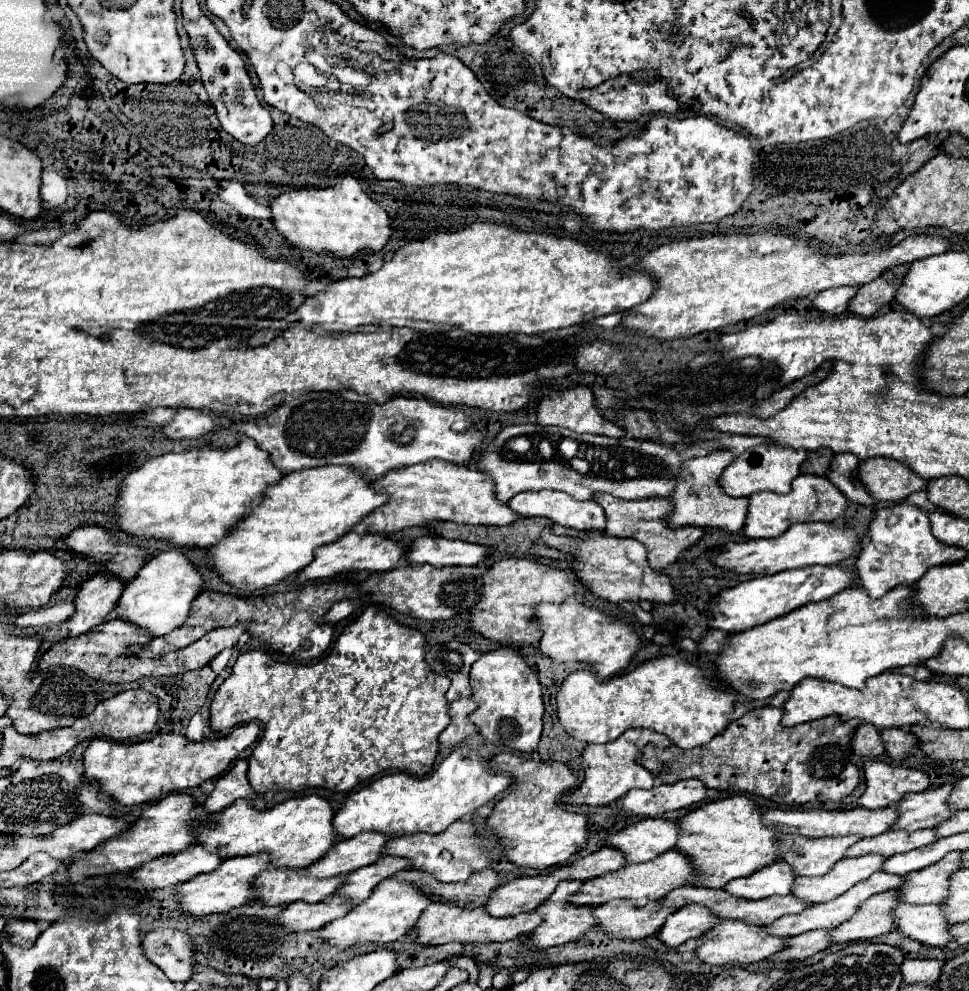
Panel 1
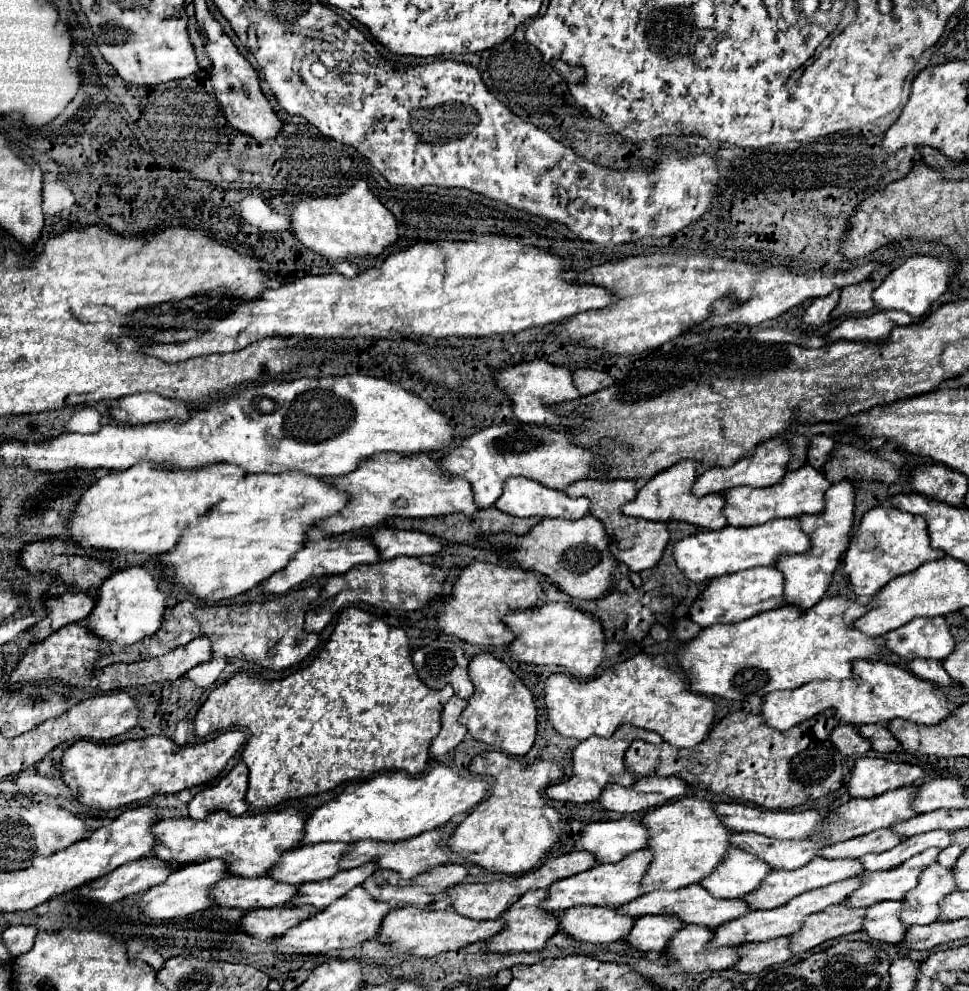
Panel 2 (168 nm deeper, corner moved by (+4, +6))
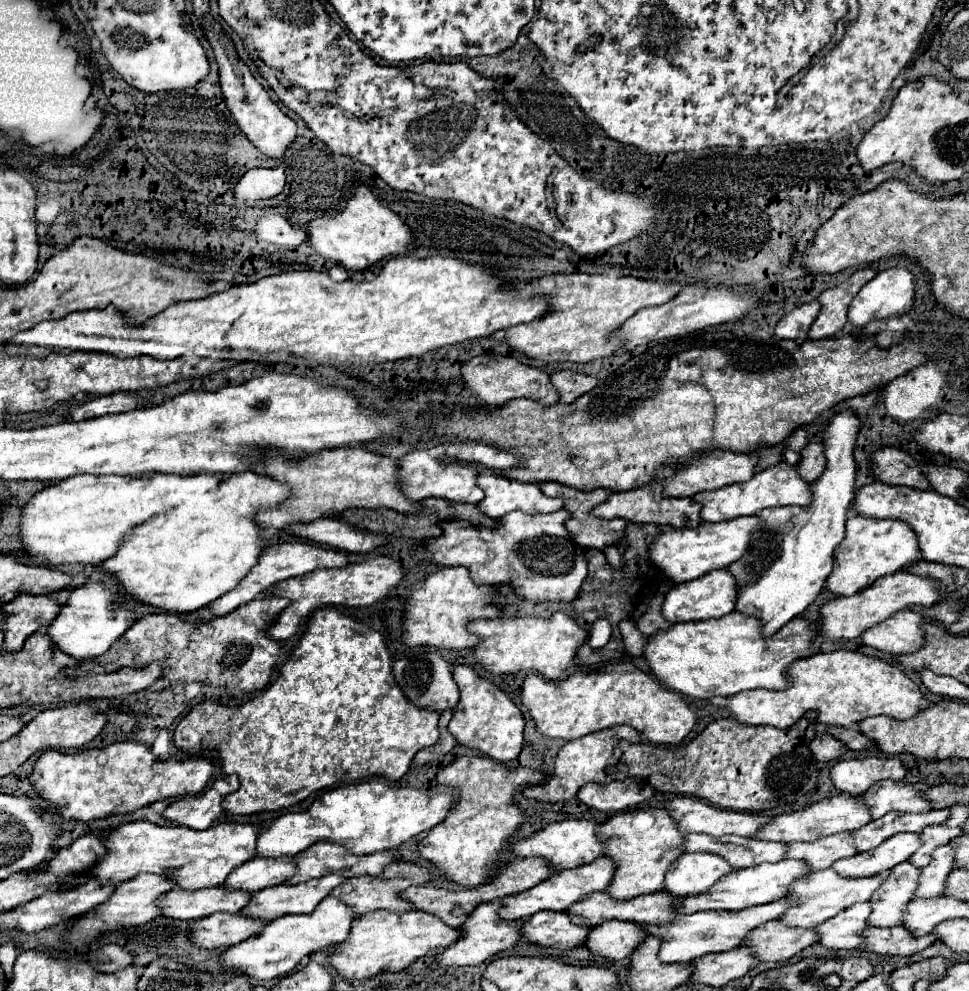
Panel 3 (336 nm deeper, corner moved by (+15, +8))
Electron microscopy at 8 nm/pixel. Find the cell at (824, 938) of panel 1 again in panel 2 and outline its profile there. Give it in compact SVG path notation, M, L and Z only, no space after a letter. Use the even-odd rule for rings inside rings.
M775 938L757 944L739 946L739 962L733 966L739 974L759 974L763 968L787 962L791 958L789 938Z

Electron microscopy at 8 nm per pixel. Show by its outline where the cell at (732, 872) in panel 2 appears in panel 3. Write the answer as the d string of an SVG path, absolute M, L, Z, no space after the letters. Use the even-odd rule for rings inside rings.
M694 852L694 854L686 854L680 858L680 864L676 864L676 868L672 868L672 872L668 872L668 880L666 880L666 890L668 892L676 892L676 896L698 896L708 892L720 878L724 878L726 874L734 872L736 868L726 862L722 856L712 854L712 852Z

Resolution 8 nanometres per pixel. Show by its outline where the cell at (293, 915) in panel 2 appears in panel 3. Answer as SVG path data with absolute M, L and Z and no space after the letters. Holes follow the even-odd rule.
M216 912L212 916L200 918L192 922L192 940L200 948L230 948L240 944L242 940L256 936L266 922L258 918L250 918L244 914L230 914L230 912Z

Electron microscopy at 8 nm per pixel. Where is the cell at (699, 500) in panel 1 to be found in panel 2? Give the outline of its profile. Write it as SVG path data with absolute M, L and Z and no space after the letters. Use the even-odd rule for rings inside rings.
M679 462L667 470L663 470L661 474L657 474L655 478L651 478L635 496L635 500L627 502L621 512L625 516L639 516L645 520L655 520L655 522L669 522L669 520L679 520L679 522L687 522L699 528L707 528L707 530L719 530L725 528L725 516L723 516L723 506L725 506L725 498L721 494L709 494L703 498L695 498L691 494L691 486L697 478L697 470L699 466L695 462Z

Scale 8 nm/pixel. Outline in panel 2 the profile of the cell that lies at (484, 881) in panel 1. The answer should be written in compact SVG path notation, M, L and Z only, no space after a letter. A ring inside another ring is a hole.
M447 864L447 866L437 866L431 868L423 874L417 874L411 880L401 880L393 870L375 870L361 886L371 894L371 898L379 902L391 902L391 906L417 906L417 908L429 908L431 904L439 900L447 900L445 890L449 886L461 884L467 878L467 870L459 864Z

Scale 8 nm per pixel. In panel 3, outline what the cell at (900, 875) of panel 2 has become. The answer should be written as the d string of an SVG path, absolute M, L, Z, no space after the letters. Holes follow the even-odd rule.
M834 868L812 872L812 876L808 876L808 880L800 880L800 884L796 884L796 888L792 888L792 892L788 896L800 896L800 904L796 904L796 908L784 912L784 916L780 920L788 920L788 924L796 924L796 926L804 926L804 928L814 928L814 926L822 924L824 920L830 920L832 916L840 914L848 906L870 900L872 894L878 890L878 886L890 876L890 872L892 870L886 870L876 876L868 876L868 878L846 878L846 876L840 876Z

